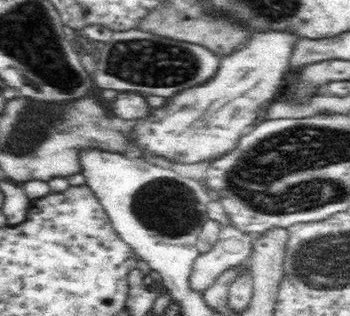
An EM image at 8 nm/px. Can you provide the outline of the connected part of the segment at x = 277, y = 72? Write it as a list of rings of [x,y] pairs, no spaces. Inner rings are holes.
[[[271,29],[271,31],[253,33],[249,39],[249,45],[247,45],[247,47],[235,50],[228,56],[220,57],[218,72],[212,80],[206,81],[206,84],[203,84],[202,86],[184,89],[172,98],[167,98],[164,106],[153,108],[147,117],[133,120],[132,123],[135,123],[135,126],[132,127],[132,133],[134,133],[135,146],[147,150],[147,154],[149,153],[149,155],[153,155],[153,157],[163,157],[163,159],[176,163],[197,163],[204,160],[211,161],[214,158],[219,158],[223,154],[227,154],[237,146],[238,139],[252,129],[252,126],[255,125],[257,115],[261,112],[262,108],[266,108],[269,105],[273,99],[273,95],[277,93],[277,89],[283,85],[289,74],[293,71],[292,65],[290,65],[290,59],[293,55],[297,40],[300,40],[301,38],[303,37],[300,37],[298,33],[293,33],[292,31],[288,31],[288,29],[283,29],[283,31],[275,31],[274,29]]]

